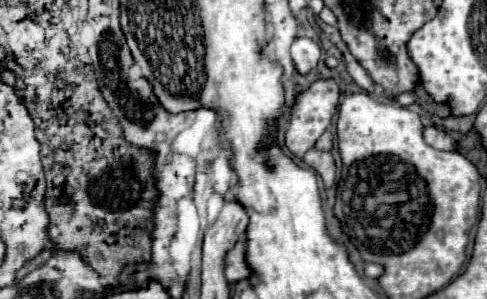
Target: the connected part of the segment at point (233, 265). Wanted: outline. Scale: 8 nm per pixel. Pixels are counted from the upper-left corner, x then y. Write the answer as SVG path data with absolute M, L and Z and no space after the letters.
M240 239L234 251L228 253L226 257L226 279L228 281L240 281L240 279L252 277L252 269L246 265L244 253L246 253L246 239Z

